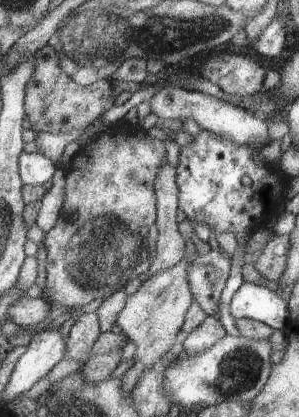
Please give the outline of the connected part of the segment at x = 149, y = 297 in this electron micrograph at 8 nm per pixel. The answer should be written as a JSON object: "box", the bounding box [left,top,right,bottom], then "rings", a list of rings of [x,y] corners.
{"box":[116,258,195,395],"rings":[[[184,258],[171,268],[151,275],[141,283],[135,294],[127,297],[123,310],[117,315],[116,324],[136,346],[133,366],[120,378],[127,395],[140,382],[144,371],[151,368],[161,356],[165,356],[175,344],[175,338],[185,322],[188,308],[195,300],[188,283],[188,266],[192,260],[193,258]]]}

